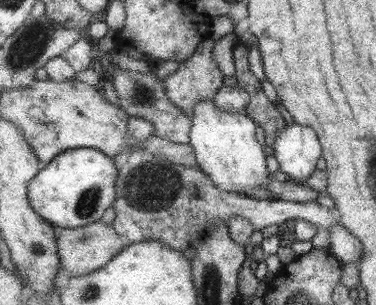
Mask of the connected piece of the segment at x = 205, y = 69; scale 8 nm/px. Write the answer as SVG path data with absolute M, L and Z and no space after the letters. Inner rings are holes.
M206 38L196 50L196 53L186 61L182 62L180 69L173 73L171 76L163 78L163 86L166 88L166 96L174 101L186 115L191 118L195 117L195 109L198 102L204 100L214 100L216 95L222 90L222 81L224 75L221 68L218 67L216 59L213 58L215 41L212 38Z

